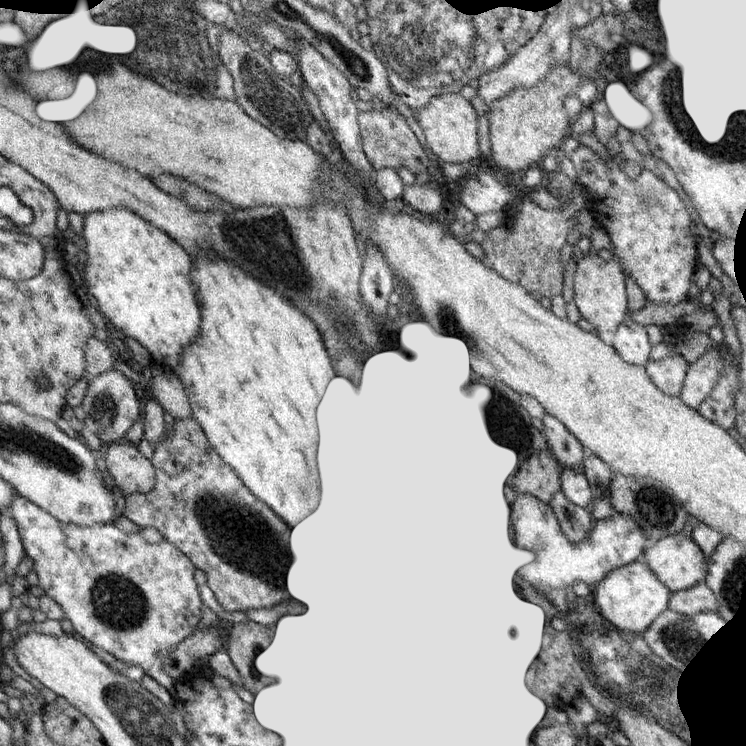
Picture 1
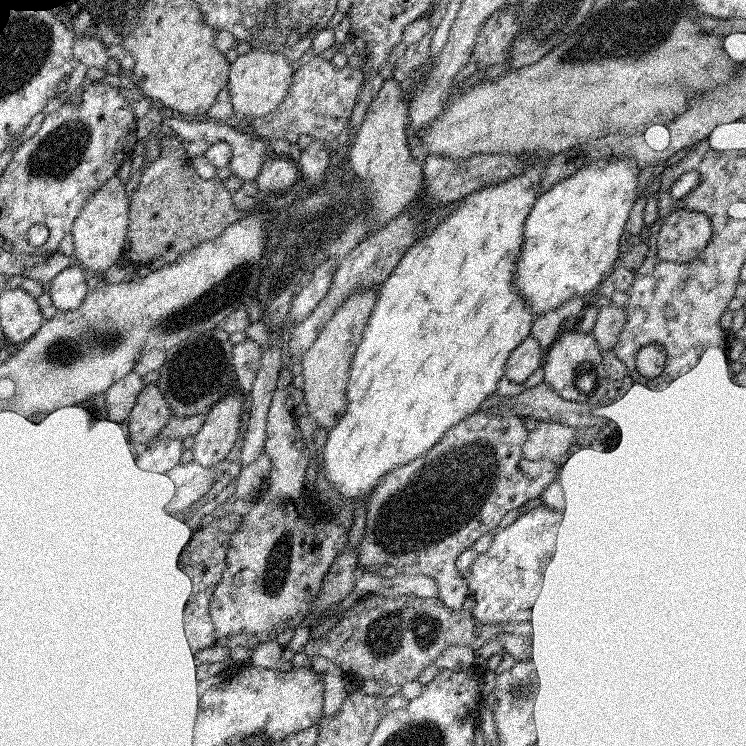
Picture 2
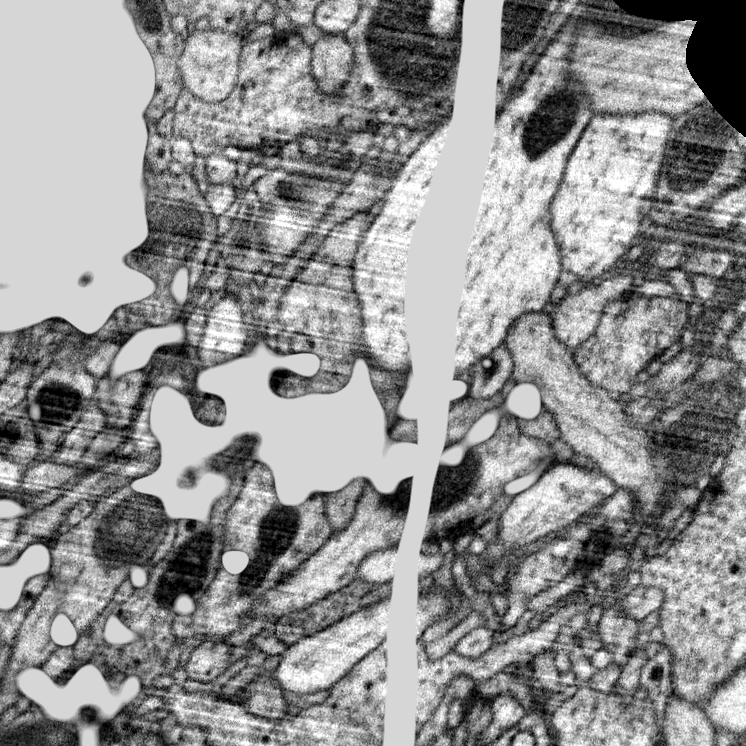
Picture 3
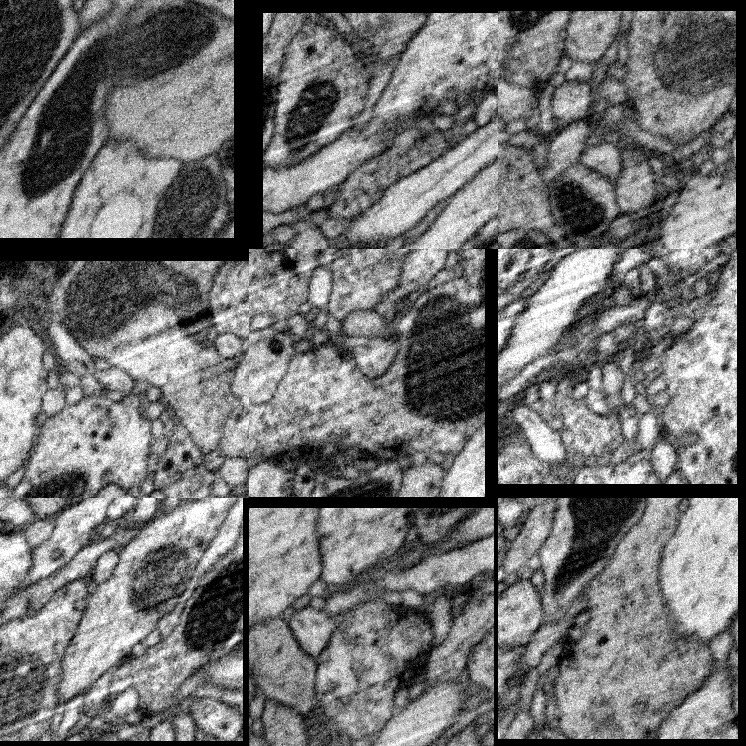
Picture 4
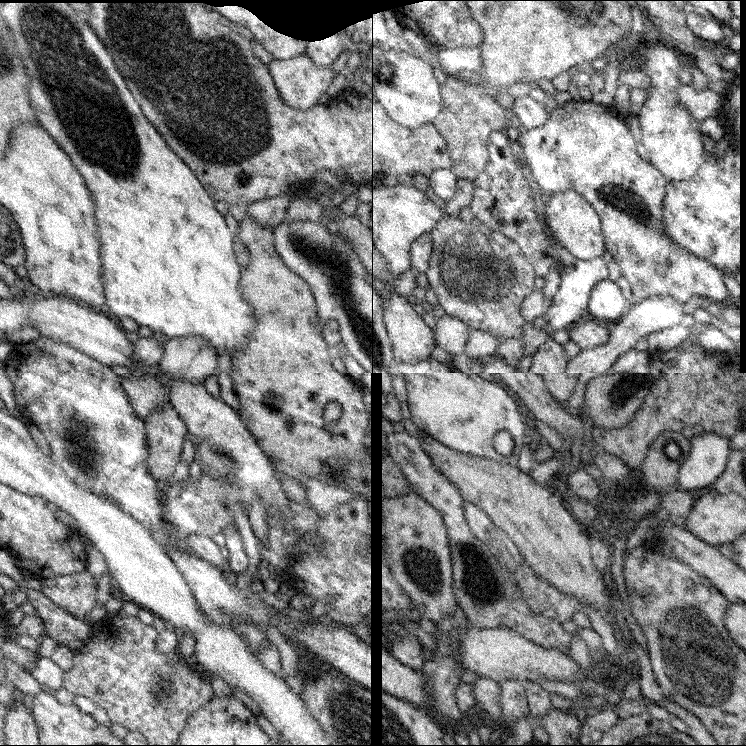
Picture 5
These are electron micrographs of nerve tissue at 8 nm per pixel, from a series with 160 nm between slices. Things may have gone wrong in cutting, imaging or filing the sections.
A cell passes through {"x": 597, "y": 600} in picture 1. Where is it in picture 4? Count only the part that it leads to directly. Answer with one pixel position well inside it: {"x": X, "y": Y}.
{"x": 3, "y": 559}

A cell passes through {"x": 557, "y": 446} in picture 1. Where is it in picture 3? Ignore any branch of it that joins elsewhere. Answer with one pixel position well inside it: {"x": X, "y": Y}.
{"x": 76, "y": 442}

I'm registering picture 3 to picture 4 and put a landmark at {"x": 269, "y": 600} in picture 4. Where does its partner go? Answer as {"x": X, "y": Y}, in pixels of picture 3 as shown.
{"x": 522, "y": 283}

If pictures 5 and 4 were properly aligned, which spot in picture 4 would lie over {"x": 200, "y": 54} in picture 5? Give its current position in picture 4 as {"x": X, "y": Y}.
{"x": 465, "y": 312}

